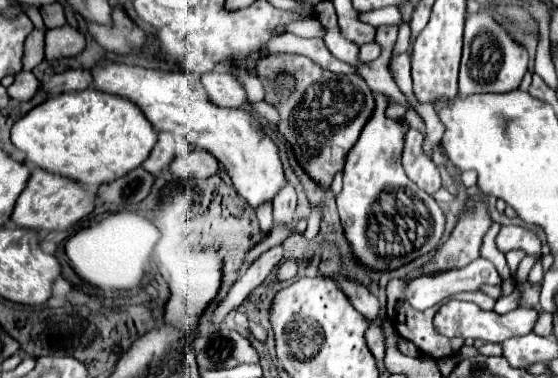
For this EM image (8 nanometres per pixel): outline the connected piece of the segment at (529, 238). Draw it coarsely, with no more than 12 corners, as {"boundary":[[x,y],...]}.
{"boundary":[[517,224],[501,226],[497,248],[521,248],[541,258],[541,240]]}

